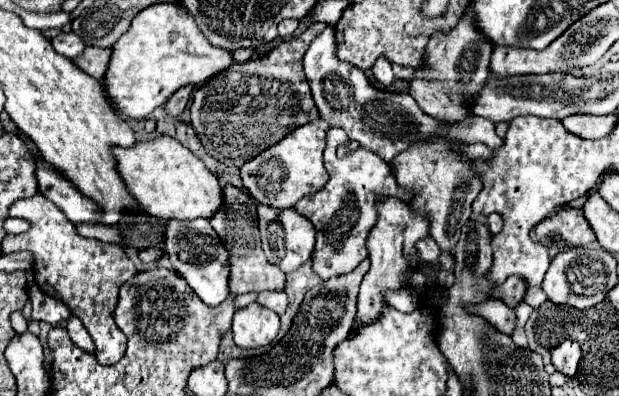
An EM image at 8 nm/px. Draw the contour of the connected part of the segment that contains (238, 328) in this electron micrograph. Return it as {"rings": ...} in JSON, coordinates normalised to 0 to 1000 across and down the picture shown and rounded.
{"rings":[[[407,763],[378,793],[375,843],[378,864],[388,879],[417,879],[439,864],[449,828],[449,793],[433,778],[423,778],[417,763]]]}

